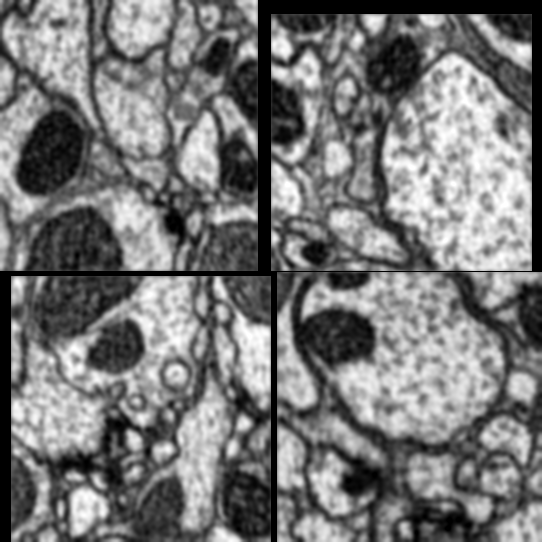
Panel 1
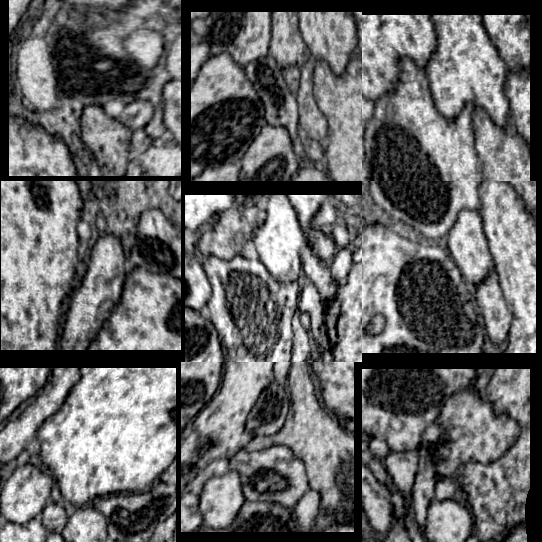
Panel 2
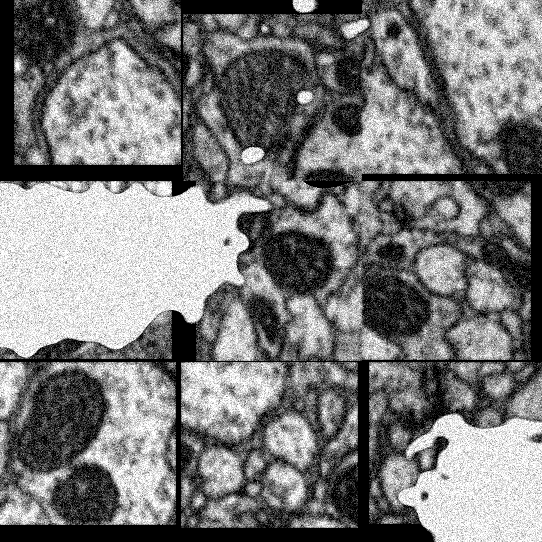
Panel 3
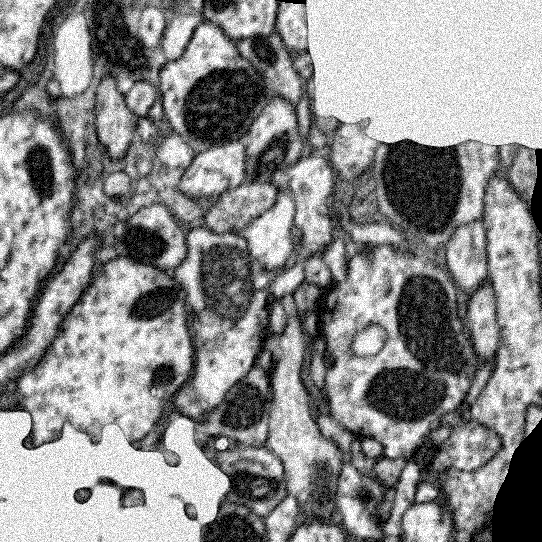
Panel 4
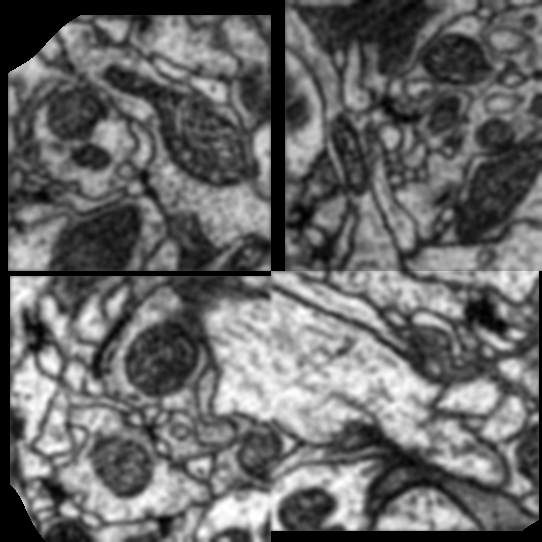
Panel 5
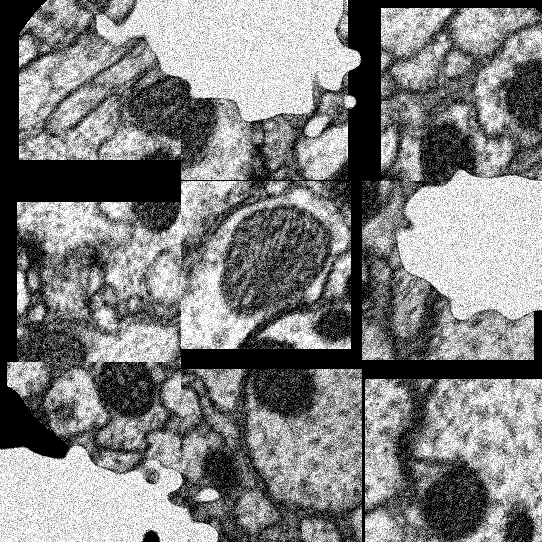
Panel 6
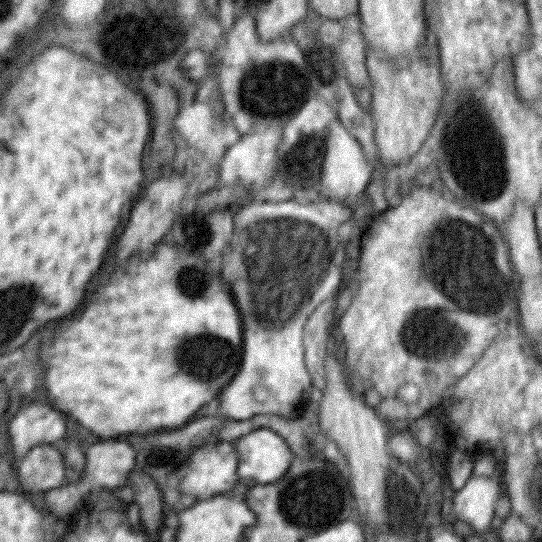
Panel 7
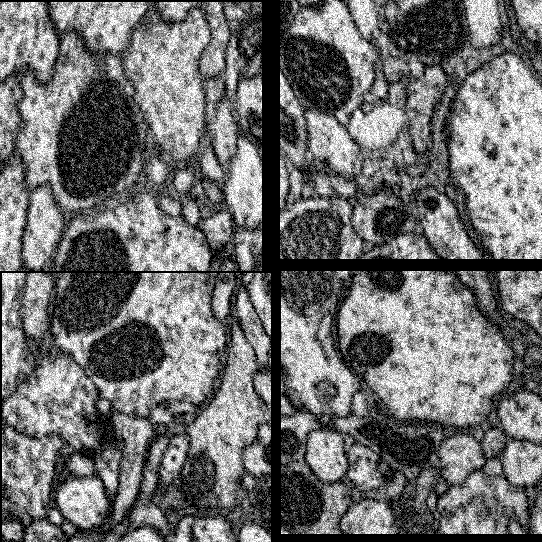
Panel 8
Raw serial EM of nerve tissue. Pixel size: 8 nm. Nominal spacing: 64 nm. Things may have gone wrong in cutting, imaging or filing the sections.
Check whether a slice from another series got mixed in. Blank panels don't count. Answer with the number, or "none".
5

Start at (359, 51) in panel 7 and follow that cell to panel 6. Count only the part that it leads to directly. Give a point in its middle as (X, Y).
(421, 72)

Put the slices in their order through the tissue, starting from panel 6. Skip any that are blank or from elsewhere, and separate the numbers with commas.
6, 1, 7, 3, 8, 2, 4

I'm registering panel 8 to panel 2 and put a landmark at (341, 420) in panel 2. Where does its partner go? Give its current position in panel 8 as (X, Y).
(196, 400)

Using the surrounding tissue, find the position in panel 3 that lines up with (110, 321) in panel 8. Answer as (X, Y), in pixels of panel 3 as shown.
(66, 465)

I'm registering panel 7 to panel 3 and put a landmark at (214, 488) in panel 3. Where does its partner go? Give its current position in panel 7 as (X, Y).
(114, 478)

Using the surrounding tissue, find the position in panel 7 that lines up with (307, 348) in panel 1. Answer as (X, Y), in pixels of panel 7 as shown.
(231, 372)

